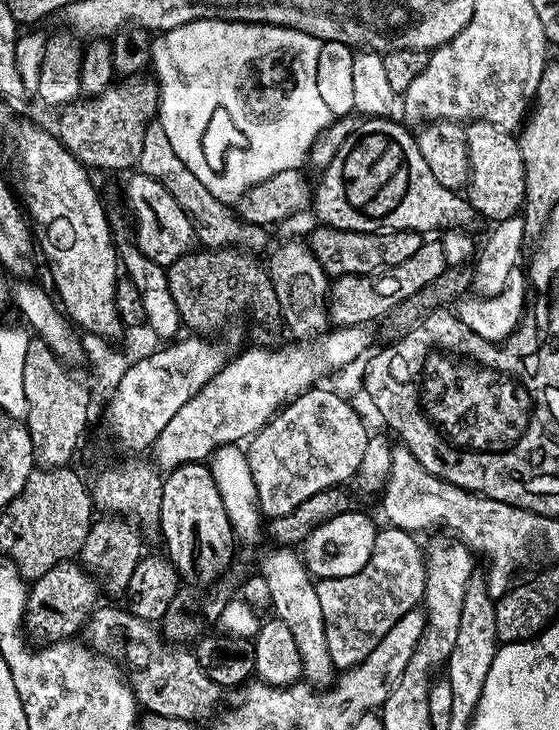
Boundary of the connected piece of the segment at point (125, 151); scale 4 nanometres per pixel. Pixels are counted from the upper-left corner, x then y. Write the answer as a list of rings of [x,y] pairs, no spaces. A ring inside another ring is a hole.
[[[113,86],[107,88],[101,96],[95,98],[84,98],[75,104],[69,104],[63,109],[60,121],[54,127],[55,135],[61,144],[66,146],[70,154],[78,163],[89,170],[101,168],[104,172],[124,172],[135,169],[142,158],[142,146],[144,145],[144,129],[149,123],[150,117],[144,109],[144,96],[135,92],[132,88],[119,88]]]

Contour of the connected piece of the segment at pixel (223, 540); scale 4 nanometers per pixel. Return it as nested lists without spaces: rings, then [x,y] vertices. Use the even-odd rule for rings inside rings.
[[[207,463],[183,464],[164,476],[158,532],[164,535],[167,558],[185,581],[196,579],[208,584],[231,566],[232,551],[238,547],[238,541]]]

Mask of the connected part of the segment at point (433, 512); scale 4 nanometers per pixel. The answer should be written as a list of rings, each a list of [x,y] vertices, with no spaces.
[[[403,446],[393,447],[389,478],[382,491],[384,498],[384,516],[389,525],[401,528],[413,534],[428,532],[431,528],[445,528],[460,543],[471,548],[473,553],[488,556],[486,571],[487,588],[491,597],[504,595],[509,583],[508,575],[516,568],[520,560],[520,548],[529,547],[538,533],[536,523],[542,518],[536,512],[527,512],[521,508],[512,508],[497,500],[477,496],[465,488],[454,486],[445,480],[439,480],[430,474]]]

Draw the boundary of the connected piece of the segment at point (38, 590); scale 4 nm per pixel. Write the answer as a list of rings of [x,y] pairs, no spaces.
[[[75,559],[60,560],[50,570],[46,570],[42,578],[31,581],[24,615],[27,635],[36,642],[73,639],[77,635],[76,631],[79,628],[81,631],[96,611],[101,603],[100,596],[101,585],[83,564]]]

